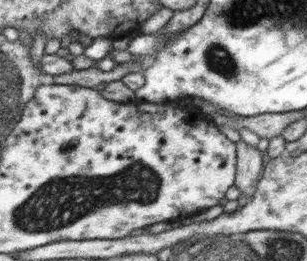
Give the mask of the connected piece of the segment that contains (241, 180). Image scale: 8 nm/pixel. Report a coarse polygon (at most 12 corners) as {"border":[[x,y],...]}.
{"border":[[235,143],[235,185],[250,200],[263,169],[262,151]]}

